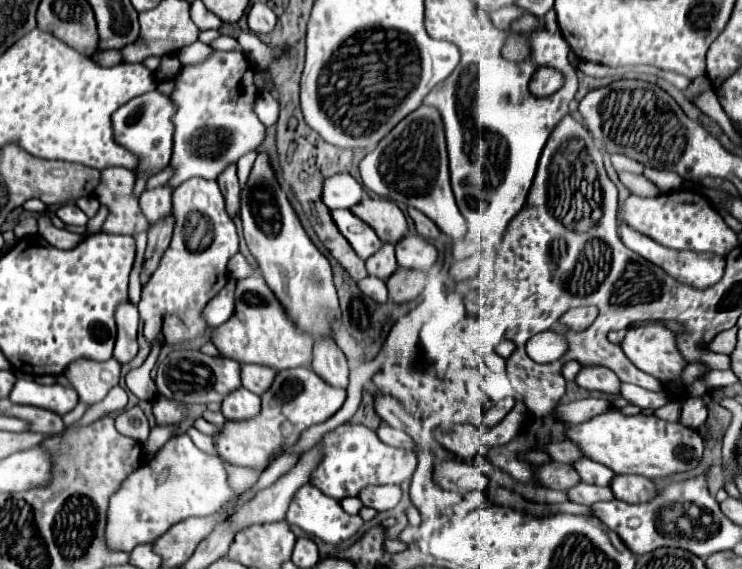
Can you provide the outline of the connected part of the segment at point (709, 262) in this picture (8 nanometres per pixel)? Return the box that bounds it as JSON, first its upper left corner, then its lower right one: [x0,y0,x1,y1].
[620,223,726,289]

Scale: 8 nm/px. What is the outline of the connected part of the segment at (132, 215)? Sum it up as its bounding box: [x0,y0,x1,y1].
[94,167,148,235]

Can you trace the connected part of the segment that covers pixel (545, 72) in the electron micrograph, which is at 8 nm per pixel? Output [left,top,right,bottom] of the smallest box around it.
[530,67,564,97]

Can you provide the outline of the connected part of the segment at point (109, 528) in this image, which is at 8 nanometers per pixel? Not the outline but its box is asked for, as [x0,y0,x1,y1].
[106,435,234,551]

